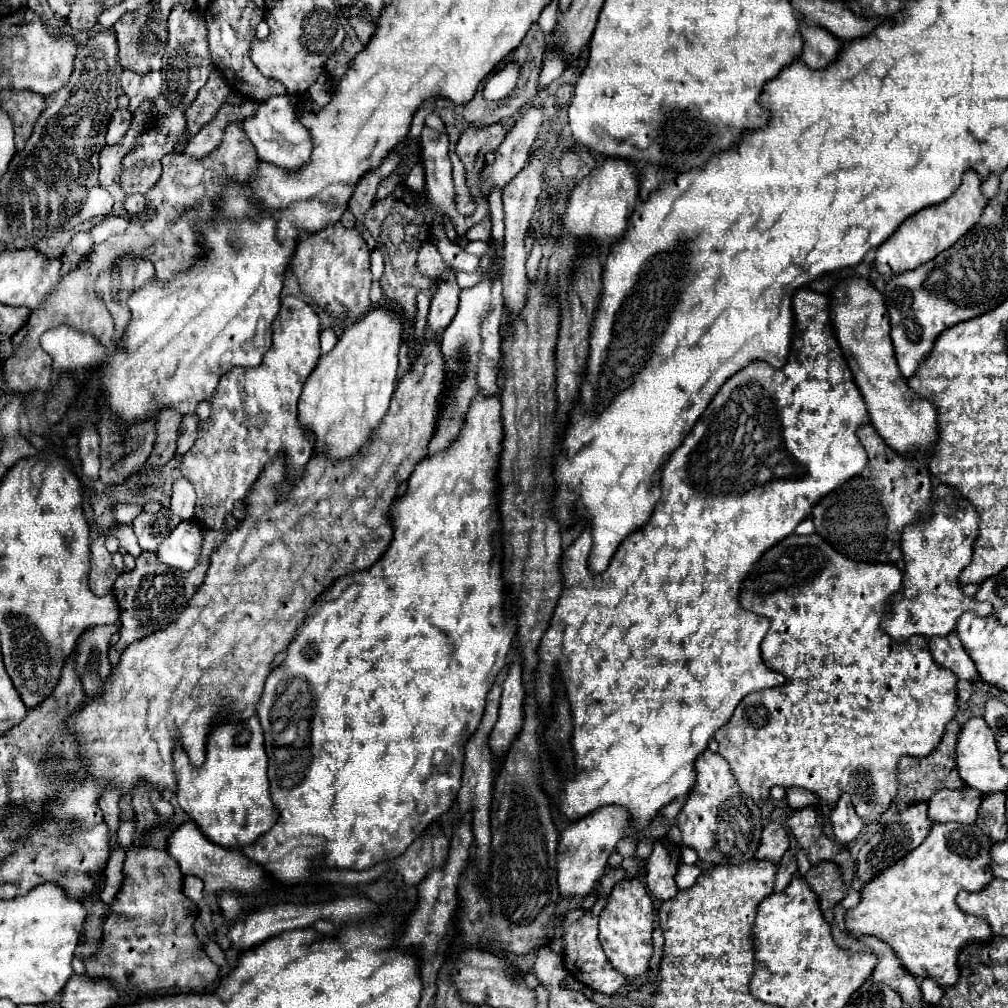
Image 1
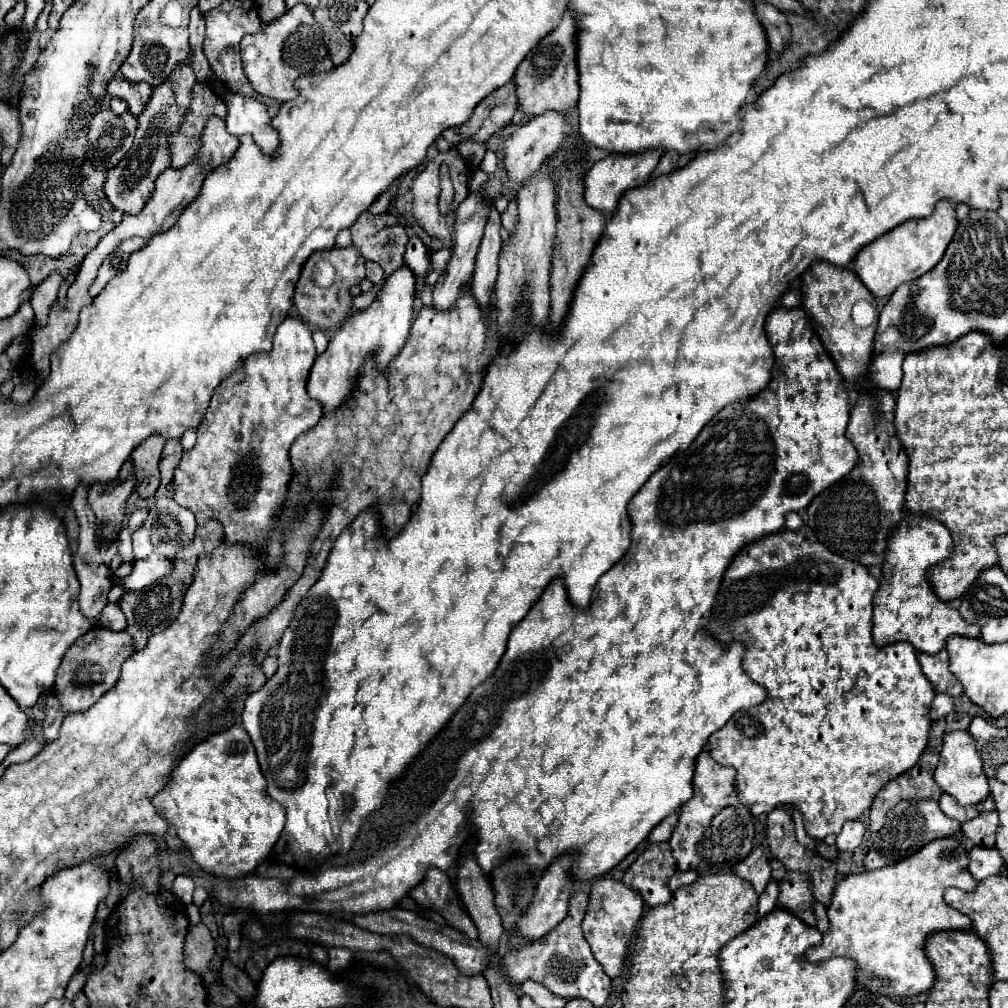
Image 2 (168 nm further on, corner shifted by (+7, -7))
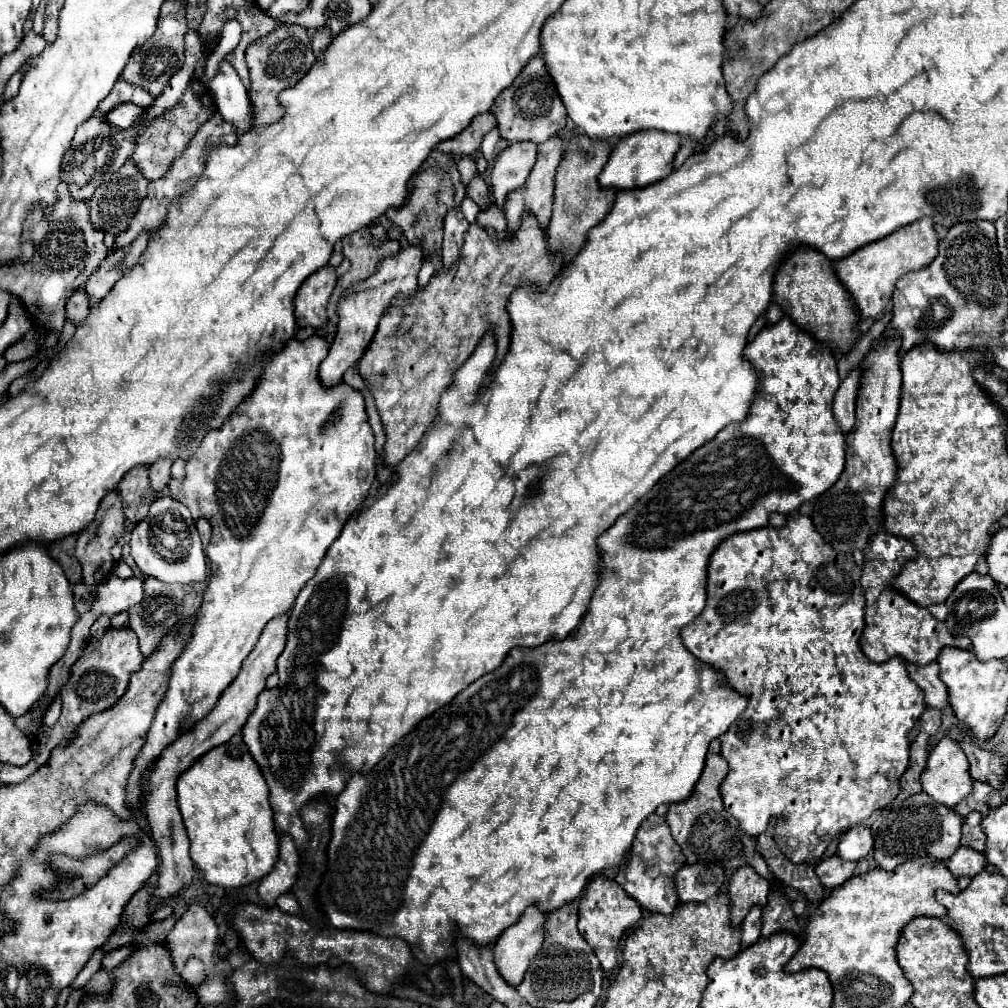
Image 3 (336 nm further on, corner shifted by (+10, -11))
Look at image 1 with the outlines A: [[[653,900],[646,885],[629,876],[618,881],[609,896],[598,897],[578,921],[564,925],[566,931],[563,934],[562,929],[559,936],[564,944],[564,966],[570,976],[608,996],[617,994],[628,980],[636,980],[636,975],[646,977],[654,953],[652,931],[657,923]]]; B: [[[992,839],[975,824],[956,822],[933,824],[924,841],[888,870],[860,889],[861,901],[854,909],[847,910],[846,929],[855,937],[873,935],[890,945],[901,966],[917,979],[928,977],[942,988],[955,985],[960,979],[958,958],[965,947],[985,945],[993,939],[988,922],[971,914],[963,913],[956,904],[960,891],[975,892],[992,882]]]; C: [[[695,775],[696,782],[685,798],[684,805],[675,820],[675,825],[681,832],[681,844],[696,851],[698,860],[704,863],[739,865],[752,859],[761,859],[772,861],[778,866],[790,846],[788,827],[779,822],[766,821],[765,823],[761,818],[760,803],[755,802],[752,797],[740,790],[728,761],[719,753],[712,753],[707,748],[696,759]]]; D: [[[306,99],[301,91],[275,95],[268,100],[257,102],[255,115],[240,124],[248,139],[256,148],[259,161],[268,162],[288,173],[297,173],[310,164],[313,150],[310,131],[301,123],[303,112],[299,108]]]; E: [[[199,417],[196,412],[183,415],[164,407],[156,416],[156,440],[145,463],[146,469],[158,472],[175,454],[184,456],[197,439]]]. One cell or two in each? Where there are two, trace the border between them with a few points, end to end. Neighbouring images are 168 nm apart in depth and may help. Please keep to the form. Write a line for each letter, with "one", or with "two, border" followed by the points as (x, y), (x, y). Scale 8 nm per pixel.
A: two, border (609, 896), (598, 916), (599, 943), (609, 962), (629, 979)
B: one
C: two, border (764, 822), (754, 853), (755, 858)
D: one
E: two, border (183, 415), (178, 427), (176, 453)

